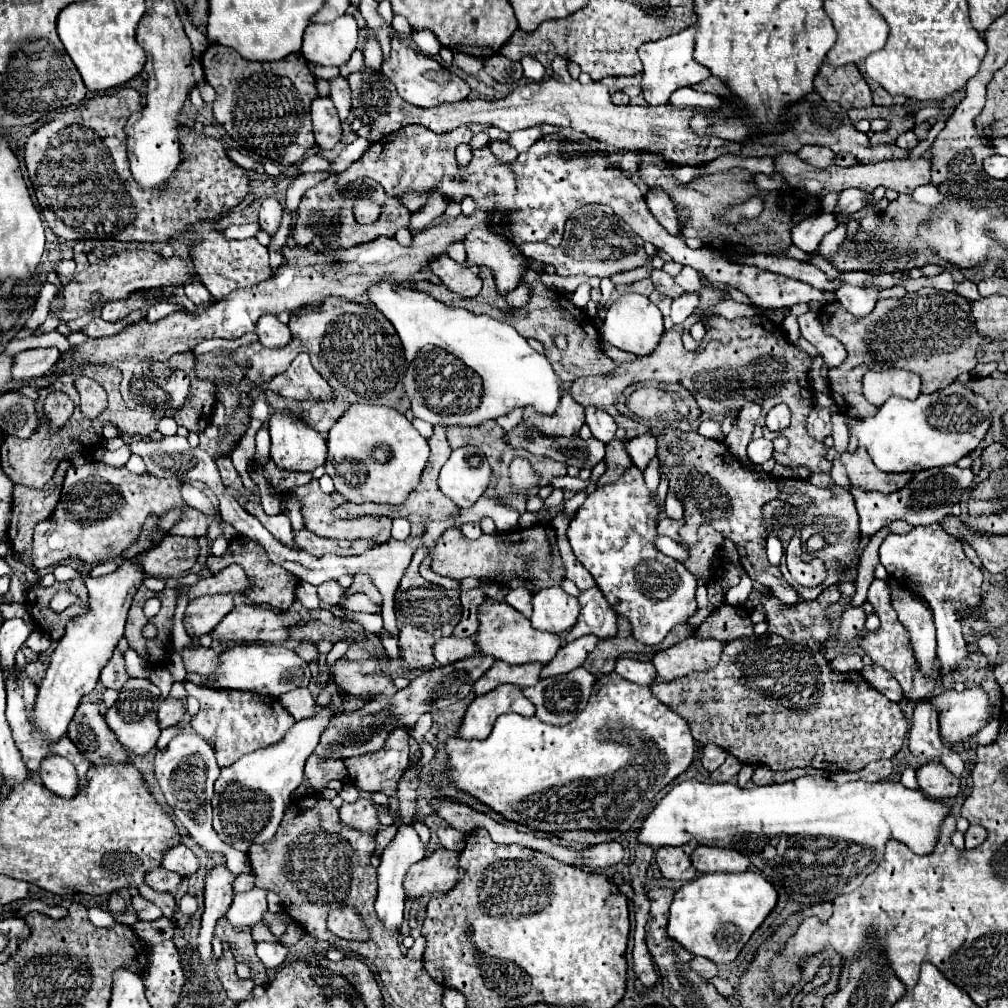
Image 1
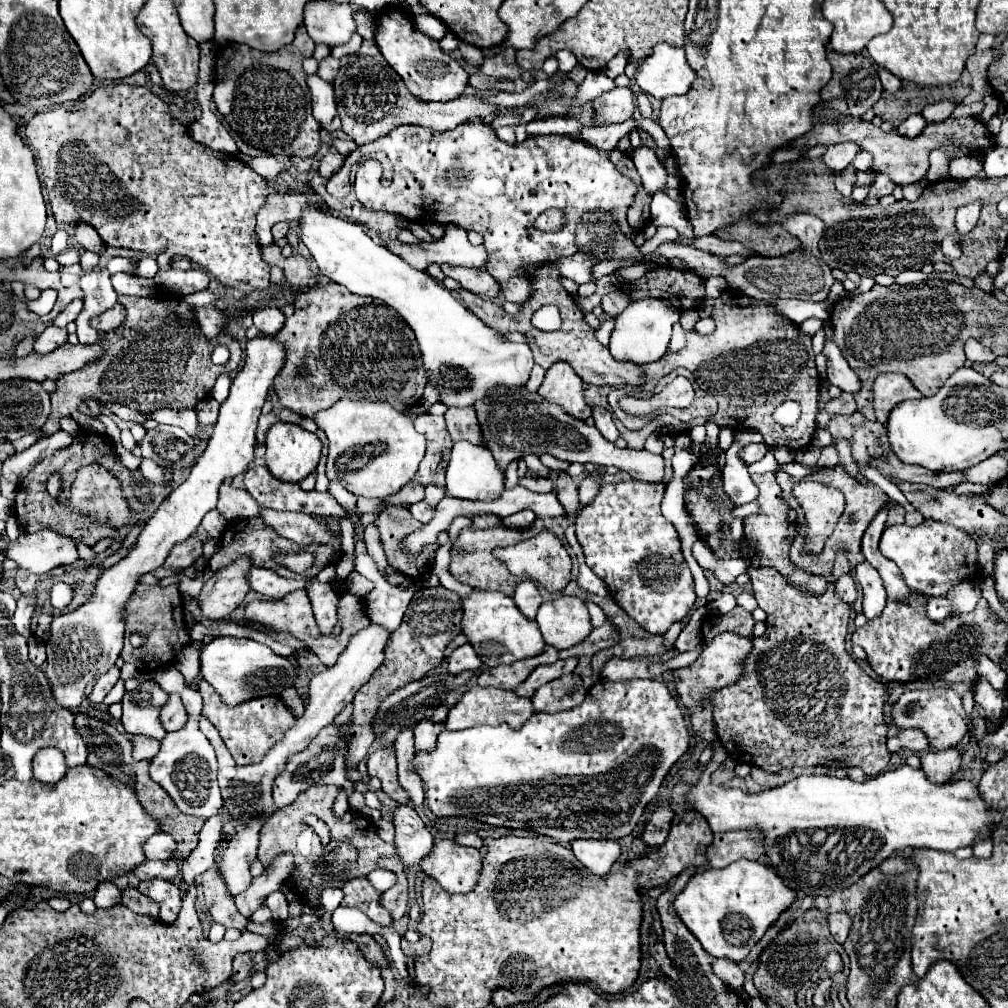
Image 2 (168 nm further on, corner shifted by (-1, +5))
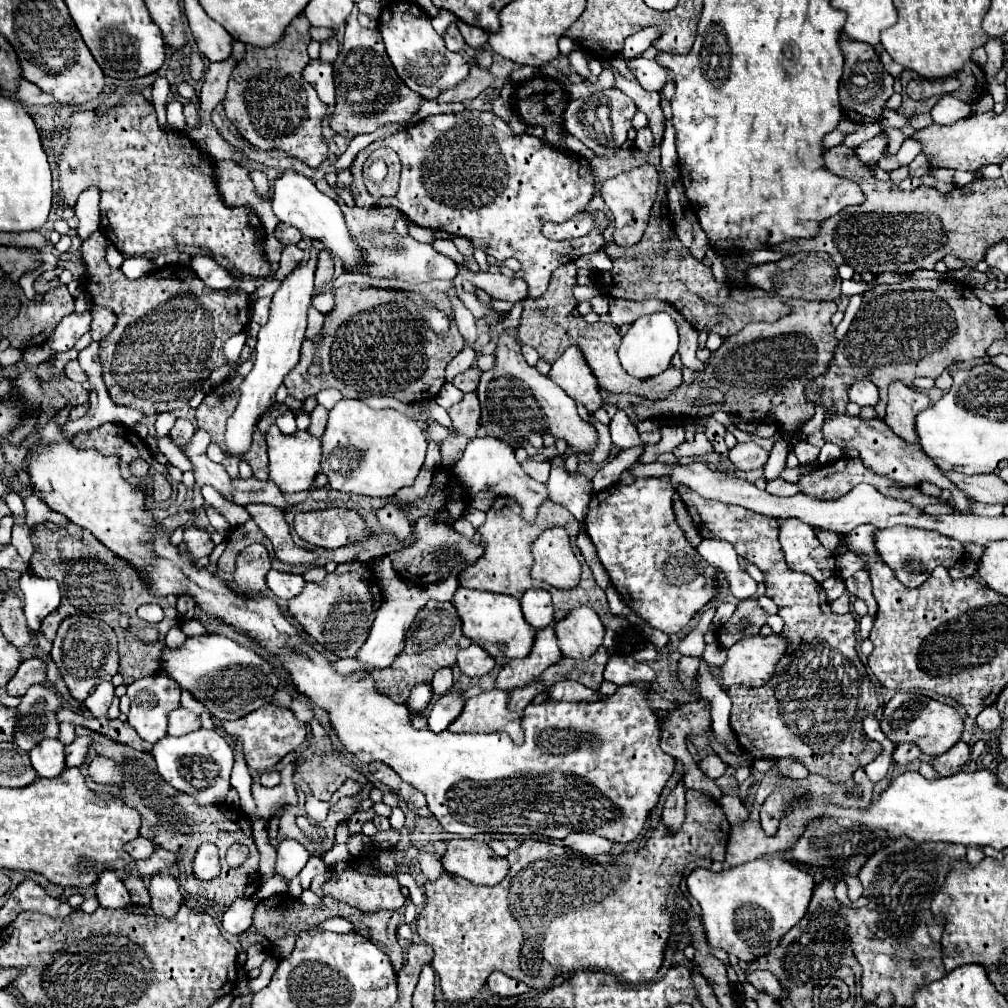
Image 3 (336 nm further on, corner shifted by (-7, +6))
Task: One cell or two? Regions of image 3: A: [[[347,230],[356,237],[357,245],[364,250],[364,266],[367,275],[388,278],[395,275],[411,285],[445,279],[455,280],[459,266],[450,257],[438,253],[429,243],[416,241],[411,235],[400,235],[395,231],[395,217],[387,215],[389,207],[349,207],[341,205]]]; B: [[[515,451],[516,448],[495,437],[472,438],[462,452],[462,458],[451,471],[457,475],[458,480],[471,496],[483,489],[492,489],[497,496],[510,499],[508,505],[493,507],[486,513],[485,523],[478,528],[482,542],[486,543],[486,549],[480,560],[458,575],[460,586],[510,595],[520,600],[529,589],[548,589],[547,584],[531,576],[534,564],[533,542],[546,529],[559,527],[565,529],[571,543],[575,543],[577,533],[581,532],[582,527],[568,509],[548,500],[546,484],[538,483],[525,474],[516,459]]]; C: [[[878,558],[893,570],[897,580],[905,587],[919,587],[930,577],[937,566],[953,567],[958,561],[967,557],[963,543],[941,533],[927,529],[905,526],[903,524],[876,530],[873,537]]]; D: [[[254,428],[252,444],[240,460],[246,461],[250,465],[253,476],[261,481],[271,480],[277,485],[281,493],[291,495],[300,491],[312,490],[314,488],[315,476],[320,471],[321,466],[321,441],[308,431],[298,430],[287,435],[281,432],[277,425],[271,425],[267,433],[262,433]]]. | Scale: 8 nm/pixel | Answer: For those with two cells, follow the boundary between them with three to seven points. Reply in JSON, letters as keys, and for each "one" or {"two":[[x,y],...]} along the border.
{"A":"one","B":{"two":[[510,500],[514,499],[520,505],[521,515],[529,521],[547,500]]},"C":"one","D":{"two":[[264,434],[267,448],[268,479]]}}

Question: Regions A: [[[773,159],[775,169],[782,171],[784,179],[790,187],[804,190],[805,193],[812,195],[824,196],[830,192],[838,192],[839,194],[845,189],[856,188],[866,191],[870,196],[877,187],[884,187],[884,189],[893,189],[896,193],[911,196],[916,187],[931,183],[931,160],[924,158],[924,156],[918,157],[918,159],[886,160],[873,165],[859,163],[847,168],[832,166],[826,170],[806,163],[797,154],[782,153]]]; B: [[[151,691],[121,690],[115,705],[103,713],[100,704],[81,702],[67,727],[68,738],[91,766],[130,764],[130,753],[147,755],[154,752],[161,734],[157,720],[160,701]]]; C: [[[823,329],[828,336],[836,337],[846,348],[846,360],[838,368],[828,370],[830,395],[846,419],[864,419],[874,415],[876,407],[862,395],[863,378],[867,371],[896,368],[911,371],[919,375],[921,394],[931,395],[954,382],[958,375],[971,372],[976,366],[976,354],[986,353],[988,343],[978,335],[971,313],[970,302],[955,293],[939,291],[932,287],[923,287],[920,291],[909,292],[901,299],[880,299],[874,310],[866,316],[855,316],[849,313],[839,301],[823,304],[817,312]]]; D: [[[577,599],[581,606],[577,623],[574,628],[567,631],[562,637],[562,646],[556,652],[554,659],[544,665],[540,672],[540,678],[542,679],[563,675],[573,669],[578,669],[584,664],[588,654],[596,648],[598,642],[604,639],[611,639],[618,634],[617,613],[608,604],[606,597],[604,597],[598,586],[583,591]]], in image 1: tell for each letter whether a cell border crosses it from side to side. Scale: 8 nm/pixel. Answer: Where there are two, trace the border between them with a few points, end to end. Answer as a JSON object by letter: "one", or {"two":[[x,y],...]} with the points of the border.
{"A":"one","B":{"two":[[104,713],[104,720],[113,732],[113,735],[130,752]]},"C":"one","D":{"two":[[600,640],[593,634],[586,634],[562,645]]}}

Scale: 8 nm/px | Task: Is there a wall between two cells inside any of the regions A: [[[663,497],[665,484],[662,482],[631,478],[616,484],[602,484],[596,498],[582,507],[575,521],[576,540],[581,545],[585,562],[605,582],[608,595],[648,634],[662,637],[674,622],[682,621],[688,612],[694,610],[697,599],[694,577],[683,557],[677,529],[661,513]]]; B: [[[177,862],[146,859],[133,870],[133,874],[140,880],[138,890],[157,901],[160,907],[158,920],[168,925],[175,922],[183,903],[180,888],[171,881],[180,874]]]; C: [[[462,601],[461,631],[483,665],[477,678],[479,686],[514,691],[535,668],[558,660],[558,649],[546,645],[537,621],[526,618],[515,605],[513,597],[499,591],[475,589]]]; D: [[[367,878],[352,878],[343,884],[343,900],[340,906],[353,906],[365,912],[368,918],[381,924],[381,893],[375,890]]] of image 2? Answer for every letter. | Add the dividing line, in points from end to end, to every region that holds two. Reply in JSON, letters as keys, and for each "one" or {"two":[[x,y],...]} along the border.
{"A":"one","B":{"two":[[140,881],[154,878],[170,881]]},"C":{"two":[[546,645],[542,652],[537,655],[483,668]]},"D":"one"}

